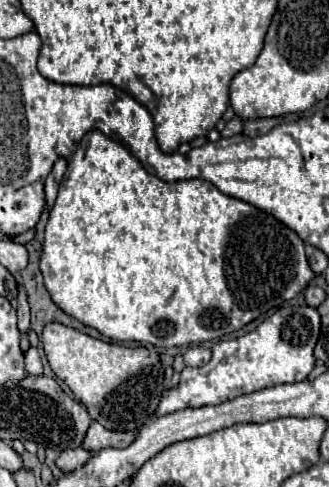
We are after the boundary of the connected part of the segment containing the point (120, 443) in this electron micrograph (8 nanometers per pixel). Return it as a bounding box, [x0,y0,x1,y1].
[83,421,137,453]

